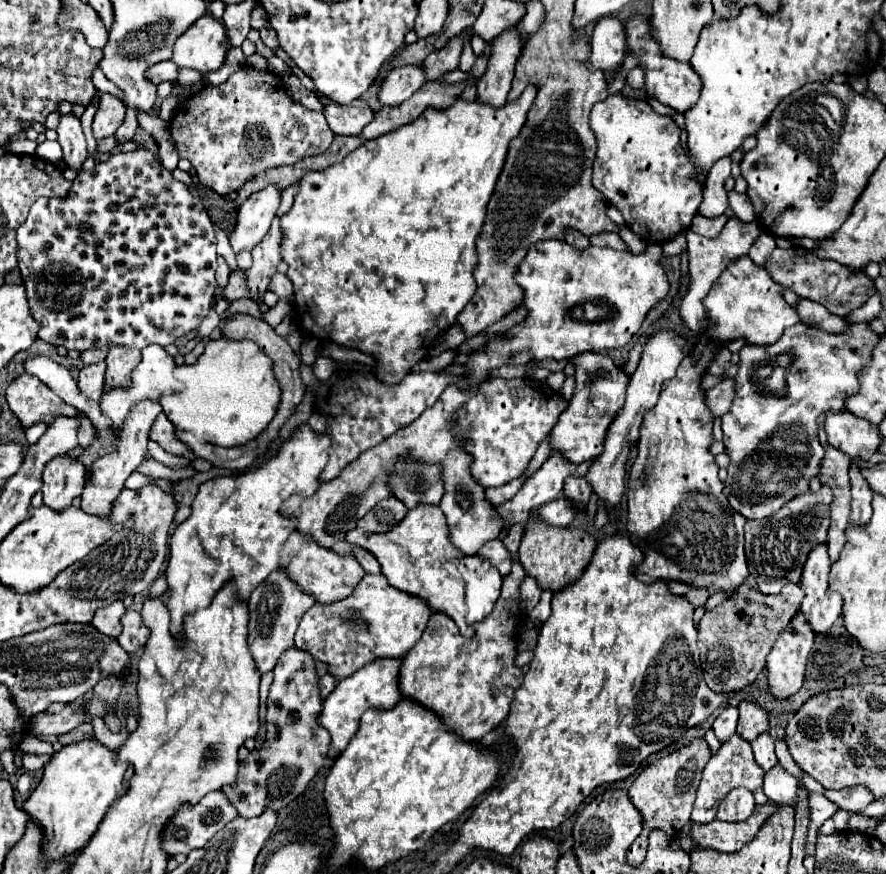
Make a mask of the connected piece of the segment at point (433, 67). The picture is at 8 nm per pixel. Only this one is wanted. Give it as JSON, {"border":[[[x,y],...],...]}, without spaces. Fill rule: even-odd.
{"border":[[[465,29],[461,35],[455,35],[443,49],[437,49],[435,53],[431,53],[431,55],[425,59],[423,67],[425,67],[425,71],[427,71],[427,79],[429,79],[429,81],[439,79],[445,71],[457,69],[459,57],[461,57],[461,53],[463,53],[463,47],[465,47],[465,43],[471,39],[471,35],[473,35],[473,29]]]}

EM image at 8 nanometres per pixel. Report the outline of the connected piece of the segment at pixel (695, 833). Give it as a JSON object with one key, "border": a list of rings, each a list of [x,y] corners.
{"border":[[[773,803],[757,807],[747,821],[741,823],[719,823],[717,819],[707,825],[691,825],[691,839],[695,845],[705,849],[715,849],[721,853],[735,853],[745,843],[749,843],[765,819],[775,811]]]}

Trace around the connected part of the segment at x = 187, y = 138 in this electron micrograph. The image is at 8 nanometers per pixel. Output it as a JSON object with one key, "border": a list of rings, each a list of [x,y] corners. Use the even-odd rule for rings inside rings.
{"border":[[[241,67],[223,85],[205,85],[197,95],[185,99],[179,105],[177,115],[171,121],[171,137],[181,159],[189,159],[197,171],[199,183],[217,191],[223,197],[235,197],[237,191],[255,175],[265,173],[281,165],[293,165],[295,161],[327,151],[333,141],[333,133],[319,111],[311,111],[287,95],[281,77],[269,71],[257,71]]]}

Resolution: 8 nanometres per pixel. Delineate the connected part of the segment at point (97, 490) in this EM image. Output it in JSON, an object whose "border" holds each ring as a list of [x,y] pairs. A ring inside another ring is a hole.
{"border":[[[141,401],[139,405],[135,405],[135,409],[131,409],[131,413],[127,415],[127,421],[119,433],[119,441],[115,445],[115,449],[99,459],[93,461],[89,475],[87,475],[87,485],[83,489],[81,495],[81,509],[87,513],[95,513],[95,515],[105,515],[109,513],[113,501],[117,499],[119,491],[125,485],[125,479],[141,465],[141,461],[147,457],[147,445],[149,445],[149,429],[153,425],[153,421],[157,419],[157,415],[161,413],[161,405],[155,401]]]}

